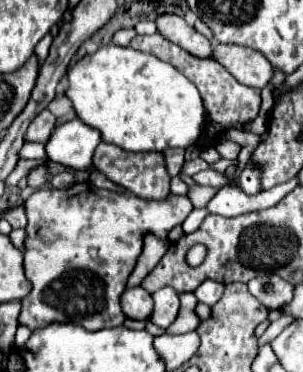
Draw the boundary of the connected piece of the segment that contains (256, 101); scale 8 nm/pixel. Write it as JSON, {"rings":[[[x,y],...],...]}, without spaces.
{"rings":[[[154,33],[154,35],[136,35],[136,39],[130,41],[132,49],[150,53],[166,63],[170,63],[172,67],[176,67],[178,71],[182,71],[200,91],[202,101],[204,101],[204,109],[206,109],[206,123],[204,123],[204,141],[210,143],[216,137],[220,137],[222,133],[226,133],[228,129],[238,129],[242,131],[244,125],[248,121],[254,121],[260,109],[260,89],[254,87],[246,87],[242,83],[238,83],[220,63],[216,63],[214,59],[200,59],[190,55],[188,51],[172,45],[170,41],[166,41],[162,35]]]}

